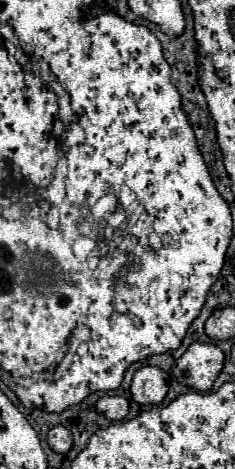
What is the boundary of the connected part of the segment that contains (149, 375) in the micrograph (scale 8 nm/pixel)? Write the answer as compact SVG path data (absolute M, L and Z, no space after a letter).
M140 367L134 373L130 393L132 399L140 405L158 405L166 397L168 375L158 367Z

